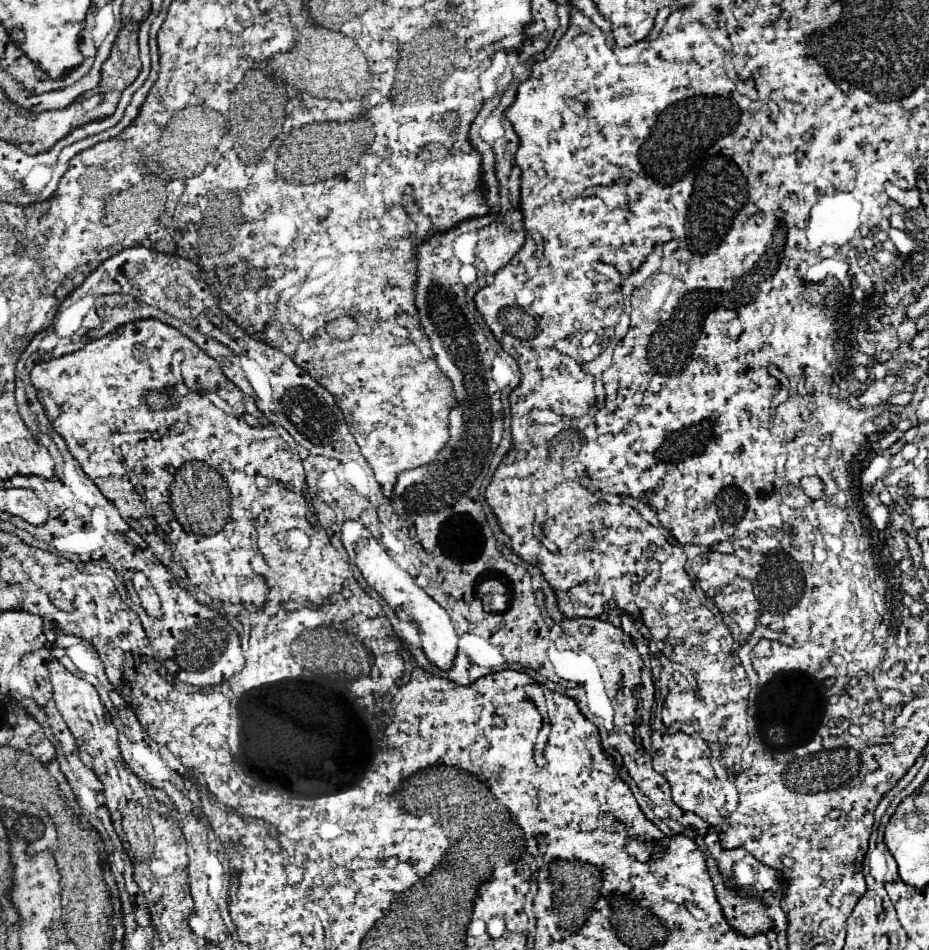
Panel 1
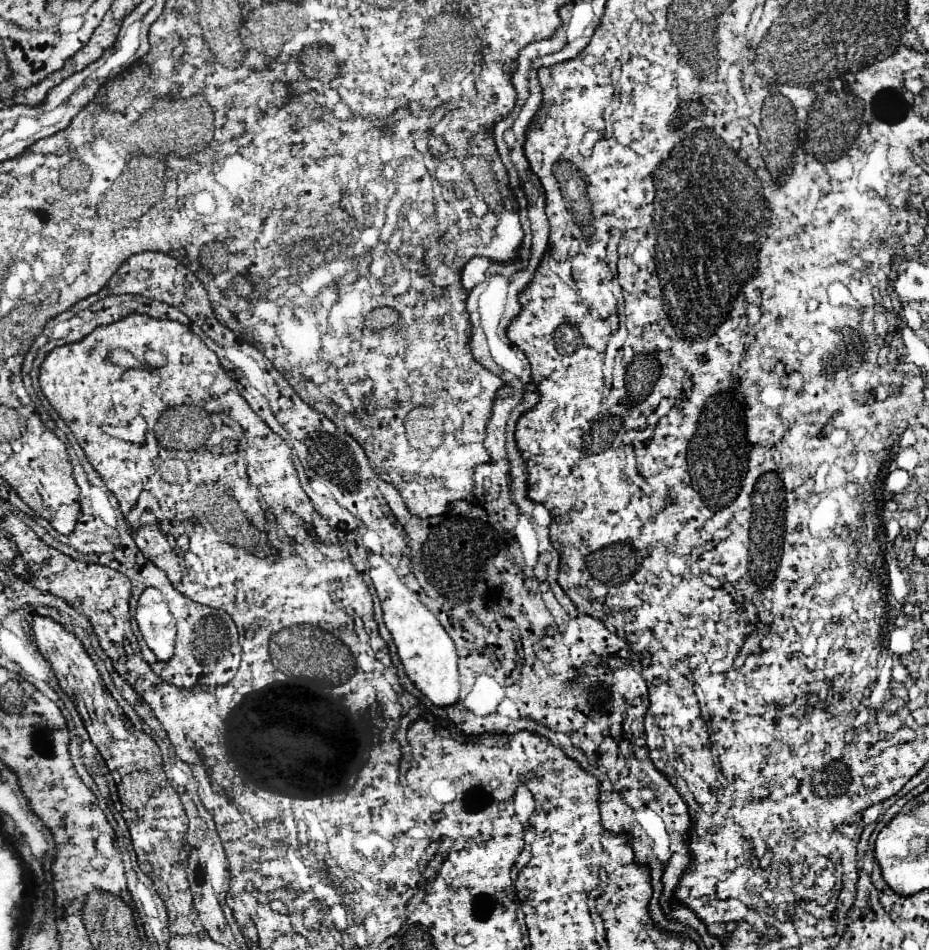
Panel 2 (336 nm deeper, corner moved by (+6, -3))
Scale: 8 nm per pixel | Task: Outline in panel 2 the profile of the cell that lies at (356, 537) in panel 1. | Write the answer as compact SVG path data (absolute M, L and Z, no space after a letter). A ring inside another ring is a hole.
M377 554L369 556L369 576L381 600L383 620L397 646L399 660L409 676L409 680L437 706L447 708L459 700L459 672L457 672L457 652L449 634L443 630L439 620L421 604L419 596L407 588L389 562Z

